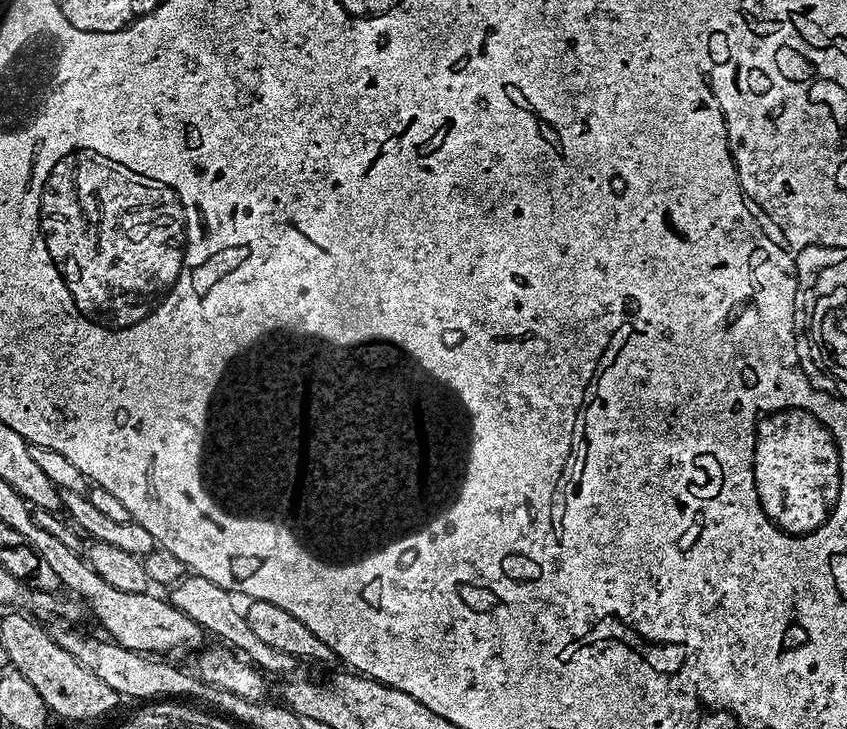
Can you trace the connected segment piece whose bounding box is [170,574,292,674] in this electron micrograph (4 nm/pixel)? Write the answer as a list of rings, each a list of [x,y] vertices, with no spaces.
[[[188,574],[179,584],[171,587],[170,602],[186,614],[194,622],[198,622],[205,633],[217,636],[220,640],[225,640],[241,657],[247,658],[257,669],[263,673],[276,674],[284,664],[292,664],[292,656],[288,653],[280,653],[271,649],[270,646],[262,642],[261,639],[250,630],[250,625],[245,618],[245,613],[239,608],[236,609],[233,593],[226,591],[222,586],[210,582],[210,578],[202,578],[195,574]]]

